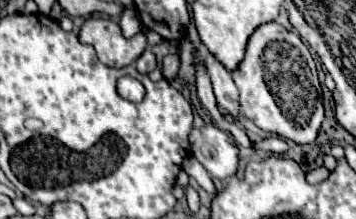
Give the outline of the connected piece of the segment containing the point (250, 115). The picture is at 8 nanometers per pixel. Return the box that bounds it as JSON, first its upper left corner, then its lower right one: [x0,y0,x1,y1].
[233,23,325,145]

